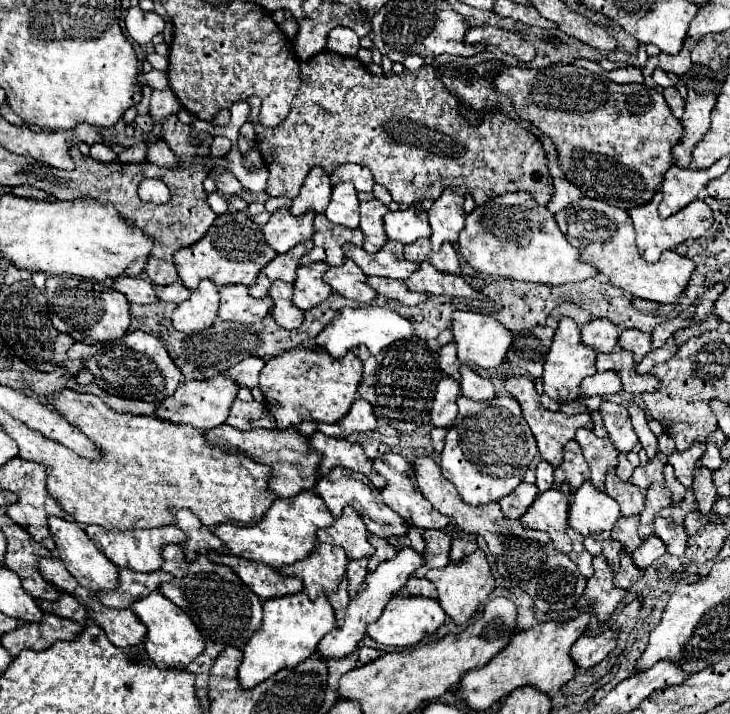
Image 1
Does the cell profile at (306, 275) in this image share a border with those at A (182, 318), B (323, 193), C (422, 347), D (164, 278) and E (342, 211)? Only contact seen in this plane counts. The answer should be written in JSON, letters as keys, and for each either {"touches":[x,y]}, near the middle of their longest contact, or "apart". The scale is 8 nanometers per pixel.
{"A":"apart","B":"apart","C":"apart","D":"apart","E":"apart"}

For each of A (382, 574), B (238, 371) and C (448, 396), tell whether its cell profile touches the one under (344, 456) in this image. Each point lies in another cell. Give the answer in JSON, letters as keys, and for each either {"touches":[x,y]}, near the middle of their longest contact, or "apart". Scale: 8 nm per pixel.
{"A":"apart","B":"apart","C":"apart"}

